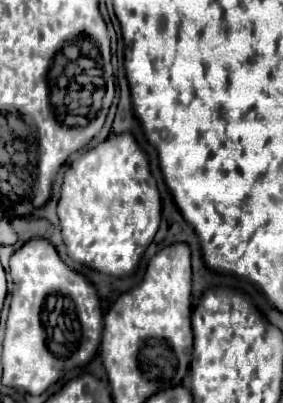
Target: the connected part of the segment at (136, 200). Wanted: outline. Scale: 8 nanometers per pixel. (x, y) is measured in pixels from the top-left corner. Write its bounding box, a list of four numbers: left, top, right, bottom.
[58,133,160,277]

